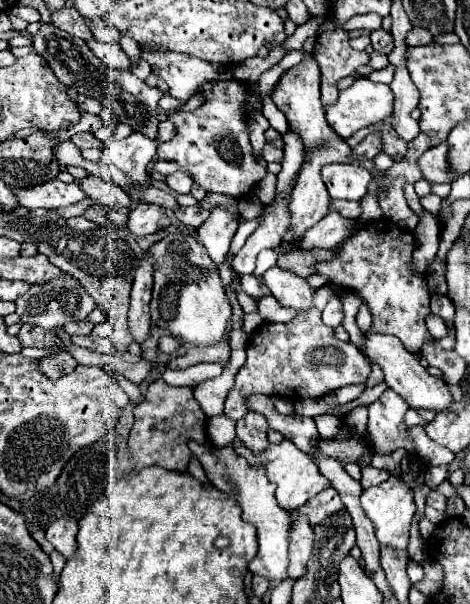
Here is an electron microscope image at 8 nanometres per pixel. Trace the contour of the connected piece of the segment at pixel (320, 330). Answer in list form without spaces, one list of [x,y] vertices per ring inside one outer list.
[[[310,307],[308,311],[300,311],[292,321],[288,323],[262,323],[254,337],[250,339],[250,345],[246,349],[246,363],[240,367],[236,375],[236,385],[226,397],[226,409],[224,413],[238,421],[242,419],[248,409],[244,405],[244,397],[250,393],[264,393],[270,397],[294,397],[294,399],[306,399],[306,397],[324,397],[332,391],[336,391],[342,385],[356,385],[366,383],[370,375],[370,361],[360,353],[358,347],[352,343],[342,343],[334,337],[334,329],[322,323],[320,311],[316,307]]]

